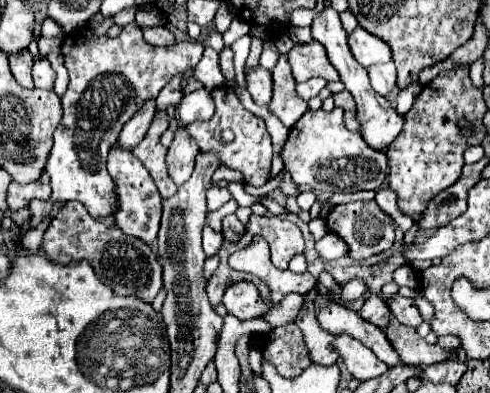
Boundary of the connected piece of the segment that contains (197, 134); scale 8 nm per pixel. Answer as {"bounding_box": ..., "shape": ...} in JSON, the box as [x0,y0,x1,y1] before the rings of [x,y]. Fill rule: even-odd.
{"bounding_box":[186,87,272,185],"shape":[[[218,87],[214,91],[214,101],[216,101],[216,113],[212,119],[208,121],[194,121],[190,123],[186,129],[190,133],[190,137],[198,143],[200,151],[218,151],[222,163],[230,169],[238,169],[242,171],[246,183],[250,185],[264,185],[268,181],[268,171],[270,171],[270,163],[272,163],[272,143],[270,143],[270,135],[266,131],[264,119],[246,111],[242,107],[242,103],[238,101],[236,93],[232,87]],[[224,129],[232,129],[236,139],[228,145],[220,145],[218,143],[218,135]]]}

